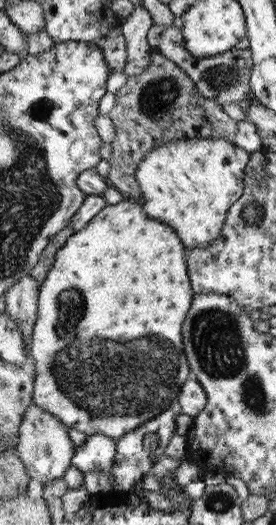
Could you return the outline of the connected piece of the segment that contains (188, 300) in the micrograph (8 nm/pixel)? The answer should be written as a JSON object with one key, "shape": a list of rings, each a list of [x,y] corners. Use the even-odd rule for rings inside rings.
{"shape":[[[127,198],[120,204],[108,205],[84,230],[74,236],[60,249],[56,264],[48,273],[41,288],[39,317],[35,326],[35,339],[31,344],[30,354],[35,362],[37,380],[35,386],[36,405],[56,415],[68,427],[74,428],[87,436],[102,434],[117,441],[126,434],[141,429],[144,424],[153,421],[157,416],[170,410],[174,402],[179,401],[184,386],[194,377],[189,355],[186,354],[185,322],[193,309],[195,288],[188,268],[188,250],[180,234],[168,222],[151,217],[145,211],[141,199]]]}

